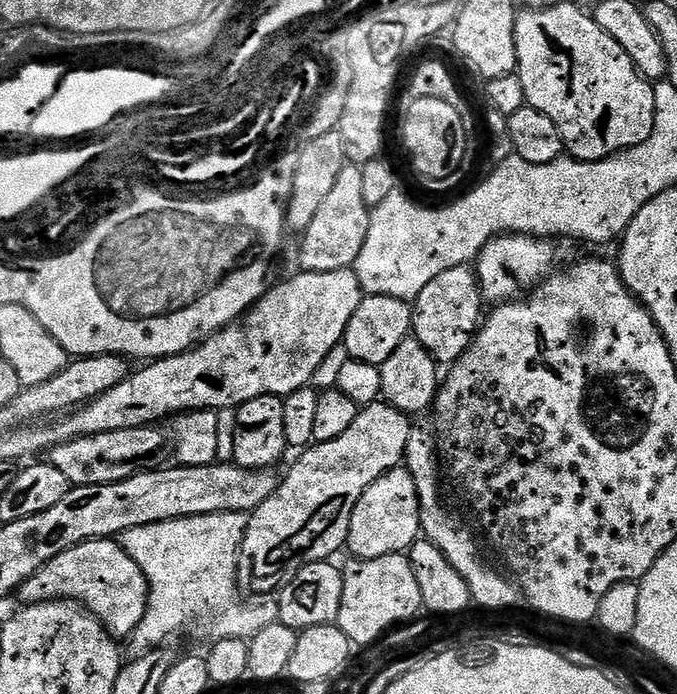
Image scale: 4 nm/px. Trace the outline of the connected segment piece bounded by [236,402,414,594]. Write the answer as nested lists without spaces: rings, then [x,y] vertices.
[[[387,402],[365,404],[354,418],[354,423],[344,431],[337,440],[313,443],[303,449],[300,456],[292,464],[288,473],[283,473],[280,485],[255,508],[248,516],[248,529],[240,547],[240,565],[236,571],[239,587],[248,592],[279,593],[280,589],[292,581],[292,573],[306,564],[327,561],[339,548],[348,543],[350,530],[350,514],[354,506],[358,506],[358,498],[382,474],[391,468],[401,467],[406,442],[410,442],[410,434],[414,427],[409,413],[399,412],[395,406]]]

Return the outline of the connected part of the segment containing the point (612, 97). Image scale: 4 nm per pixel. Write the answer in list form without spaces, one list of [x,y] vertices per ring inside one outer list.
[[[558,2],[549,8],[524,10],[516,18],[514,42],[516,43],[516,72],[522,82],[522,90],[526,90],[525,105],[546,114],[546,118],[550,118],[550,122],[558,126],[558,134],[563,138],[567,155],[572,159],[604,160],[607,156],[613,156],[615,152],[625,152],[627,148],[638,146],[646,142],[646,138],[650,138],[654,130],[654,114],[656,113],[656,90],[653,81],[647,80],[634,66],[634,62],[630,62],[630,54],[626,54],[626,50],[622,50],[622,46],[618,46],[618,42],[614,42],[614,38],[610,38],[610,34],[606,34],[602,26],[598,26],[595,15],[588,13],[587,16],[578,5],[564,4],[564,2]]]

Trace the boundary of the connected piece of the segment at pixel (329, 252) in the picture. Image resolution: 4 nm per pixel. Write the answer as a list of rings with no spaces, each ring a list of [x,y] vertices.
[[[351,162],[345,163],[338,182],[330,190],[330,195],[322,201],[318,214],[310,221],[310,226],[299,237],[300,265],[306,272],[329,272],[352,268],[358,254],[362,254],[362,242],[366,242],[366,230],[370,226],[370,210],[362,195],[362,167]]]

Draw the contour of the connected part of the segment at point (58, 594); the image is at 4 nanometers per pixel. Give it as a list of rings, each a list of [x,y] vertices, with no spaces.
[[[112,538],[87,540],[46,562],[18,590],[19,603],[41,604],[51,600],[74,600],[91,612],[113,638],[131,637],[132,631],[142,622],[142,614],[148,601],[148,583],[138,570],[138,562],[122,550]]]

